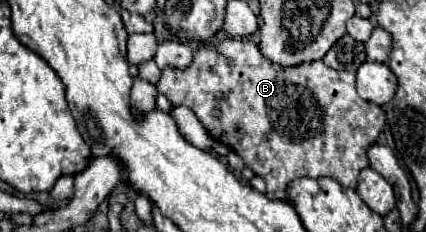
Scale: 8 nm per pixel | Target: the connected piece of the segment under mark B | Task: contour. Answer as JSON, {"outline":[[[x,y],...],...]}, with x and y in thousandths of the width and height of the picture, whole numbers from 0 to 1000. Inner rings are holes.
{"outline":[[[523,168],[509,194],[472,194],[444,289],[387,289],[378,306],[369,392],[406,453],[444,461],[500,599],[538,625],[599,754],[617,763],[631,858],[669,858],[674,797],[702,763],[782,763],[805,806],[833,815],[847,728],[866,720],[862,642],[885,616],[904,547],[899,470],[838,409],[833,315],[782,306],[758,263],[650,289],[650,272],[631,272],[613,237],[613,211],[580,168]]]}

